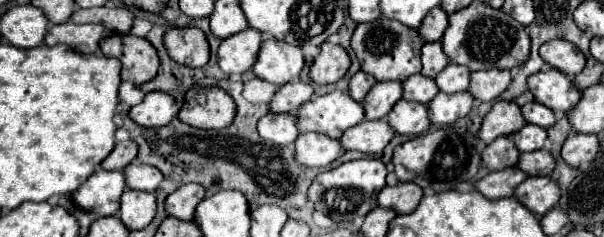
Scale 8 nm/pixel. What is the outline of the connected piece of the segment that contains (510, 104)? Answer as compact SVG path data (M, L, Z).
M498 101L492 107L492 111L484 117L478 137L488 145L496 137L520 131L520 127L524 127L524 125L526 125L526 121L522 117L522 111L514 101Z

